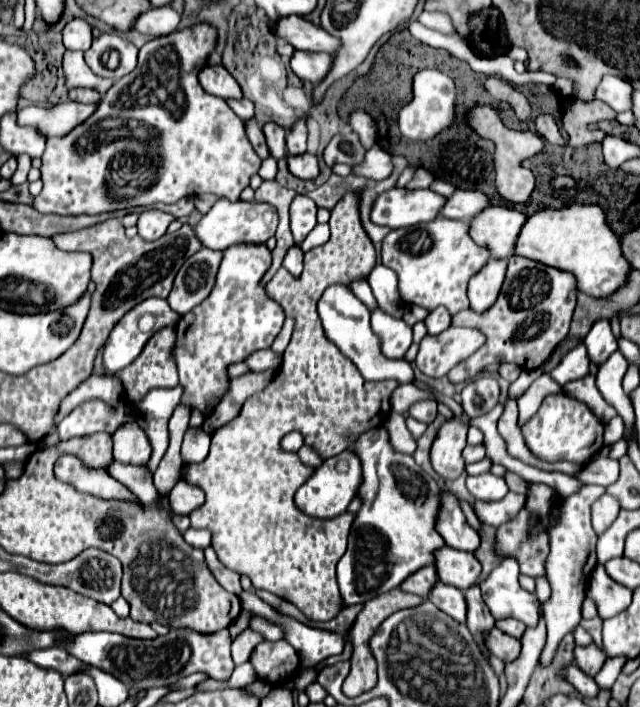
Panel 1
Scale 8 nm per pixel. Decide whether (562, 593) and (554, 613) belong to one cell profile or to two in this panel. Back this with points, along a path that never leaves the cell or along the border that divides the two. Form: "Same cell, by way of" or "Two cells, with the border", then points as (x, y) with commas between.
Same cell, by way of (564, 605)

